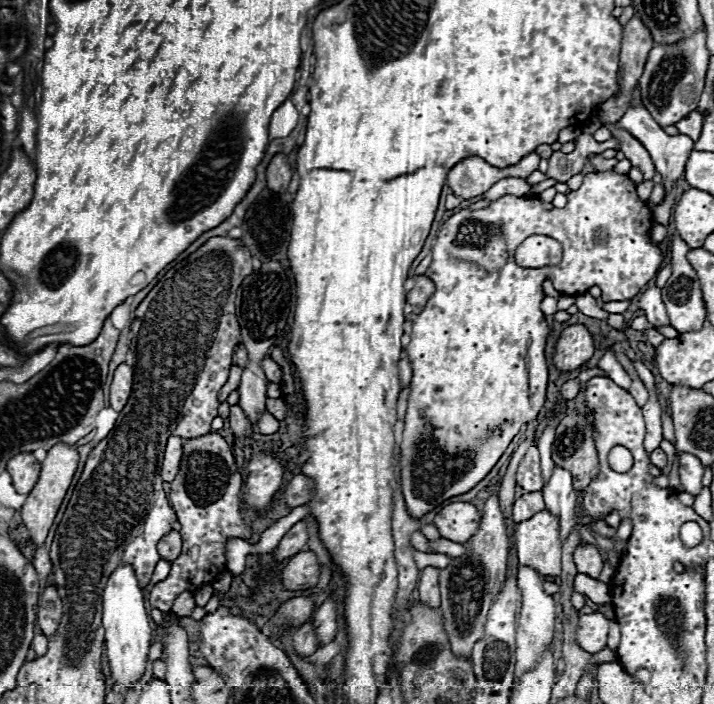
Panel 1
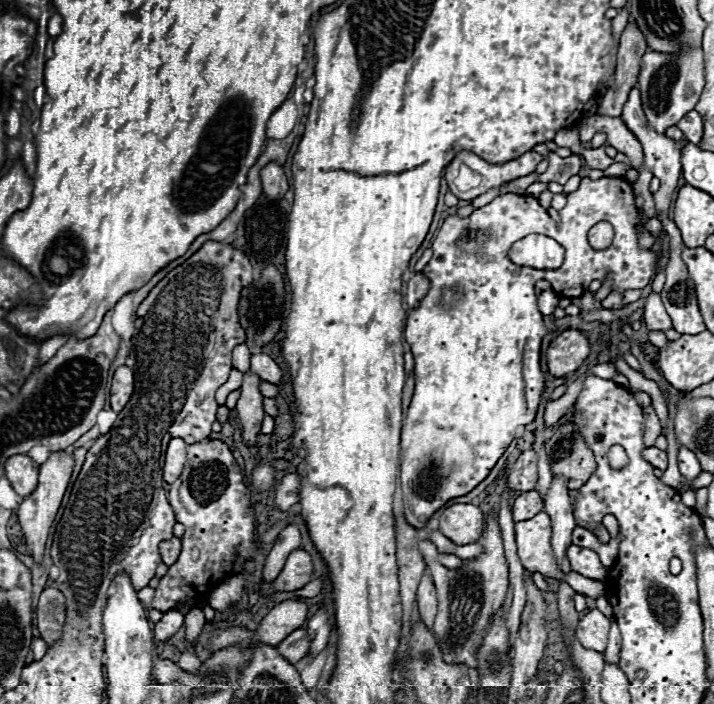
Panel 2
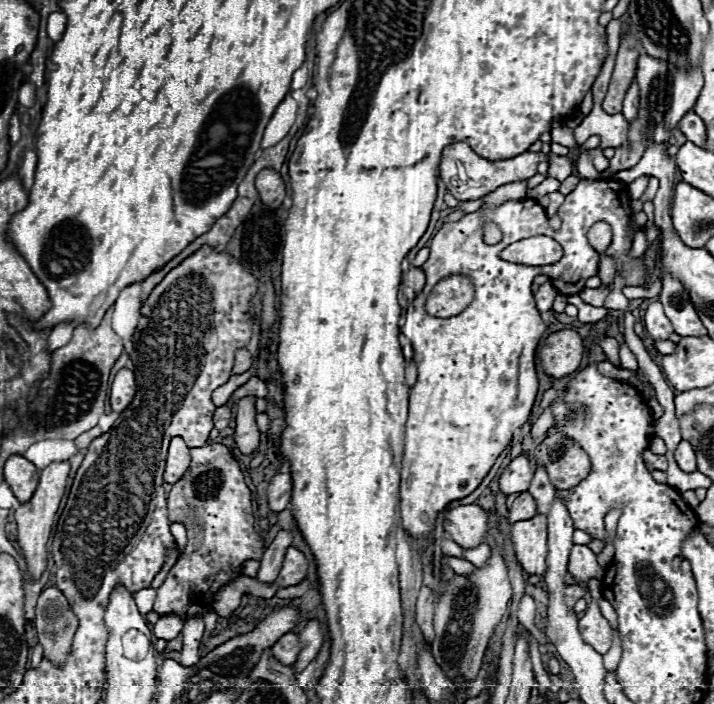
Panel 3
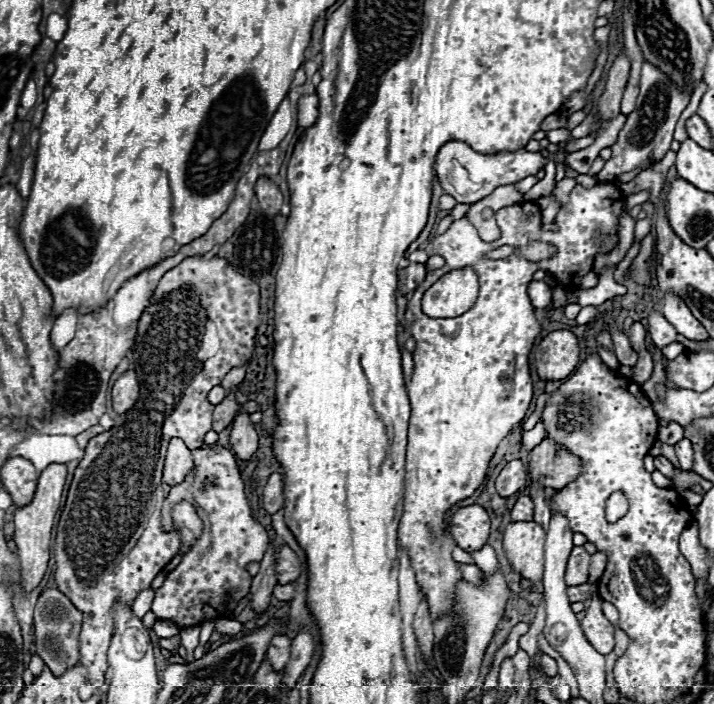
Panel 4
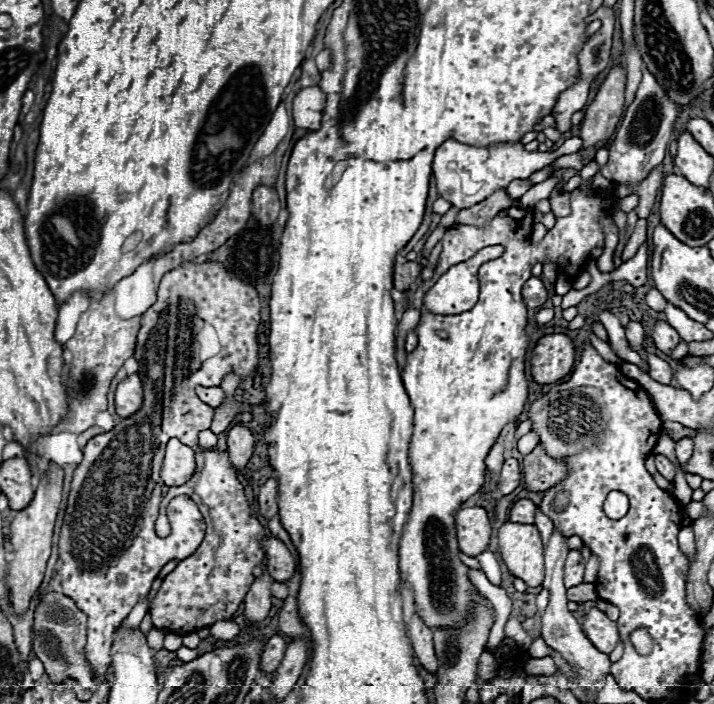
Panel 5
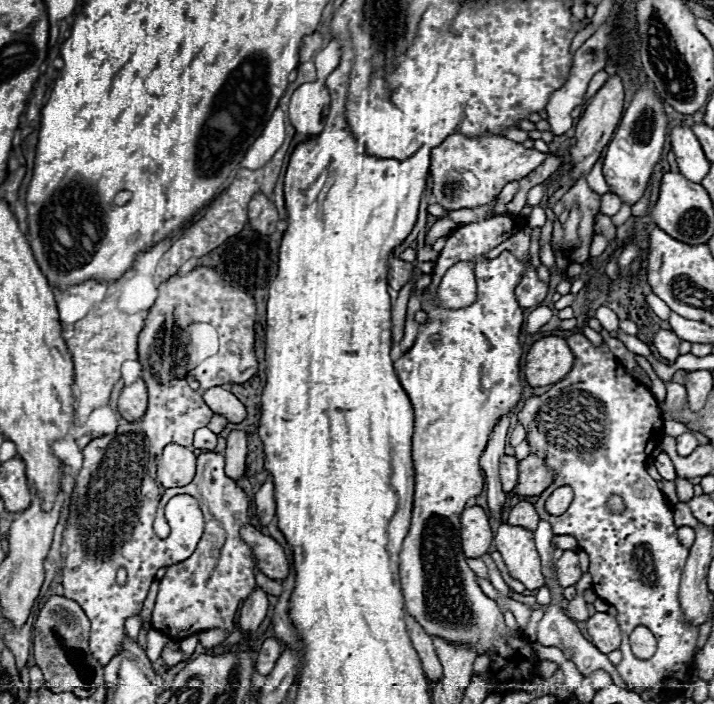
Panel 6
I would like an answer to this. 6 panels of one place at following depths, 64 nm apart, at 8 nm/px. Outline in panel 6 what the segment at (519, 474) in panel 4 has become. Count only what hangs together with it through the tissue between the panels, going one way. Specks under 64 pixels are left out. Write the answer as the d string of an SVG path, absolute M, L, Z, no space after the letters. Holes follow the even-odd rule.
M504 454L500 458L500 480L504 492L510 492L516 486L516 478L518 478L518 460L514 456Z

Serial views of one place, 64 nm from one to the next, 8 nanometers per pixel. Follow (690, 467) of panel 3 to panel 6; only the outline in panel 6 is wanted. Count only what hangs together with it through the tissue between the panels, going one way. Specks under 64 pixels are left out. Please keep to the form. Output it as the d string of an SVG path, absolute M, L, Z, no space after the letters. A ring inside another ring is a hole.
M684 432L684 434L680 434L676 438L676 448L678 448L680 456L692 454L696 450L696 446L698 446L698 440L696 440L696 436L692 432Z

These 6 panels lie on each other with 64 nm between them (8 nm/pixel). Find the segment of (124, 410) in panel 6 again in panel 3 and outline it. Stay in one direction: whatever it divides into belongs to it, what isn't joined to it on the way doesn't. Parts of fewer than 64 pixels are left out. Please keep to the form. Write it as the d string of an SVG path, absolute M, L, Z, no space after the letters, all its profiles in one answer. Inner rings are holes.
M122 368L110 388L110 404L114 412L122 412L126 406L130 406L132 398L136 394L136 382L134 382L134 372L128 368Z

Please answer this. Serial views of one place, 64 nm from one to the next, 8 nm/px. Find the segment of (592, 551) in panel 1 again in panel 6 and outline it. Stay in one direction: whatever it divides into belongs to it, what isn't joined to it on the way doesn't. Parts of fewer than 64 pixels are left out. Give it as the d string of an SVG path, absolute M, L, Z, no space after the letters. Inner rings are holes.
M566 550L562 558L556 562L556 578L562 588L574 586L582 578L582 570L578 564L578 556L572 550Z

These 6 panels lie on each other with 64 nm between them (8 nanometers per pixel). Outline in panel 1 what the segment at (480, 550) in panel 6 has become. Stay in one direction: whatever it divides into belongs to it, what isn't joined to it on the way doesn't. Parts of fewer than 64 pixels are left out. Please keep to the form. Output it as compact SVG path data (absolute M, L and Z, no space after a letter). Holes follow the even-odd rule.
M454 502L444 506L434 518L438 532L452 542L468 542L478 532L480 510L468 502Z

